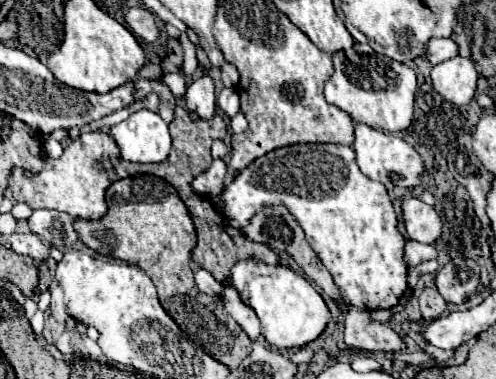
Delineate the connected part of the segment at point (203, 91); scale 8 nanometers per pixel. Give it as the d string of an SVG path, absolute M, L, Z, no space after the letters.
M210 75L194 79L186 91L186 105L200 119L212 119L216 113L216 95L214 81Z

